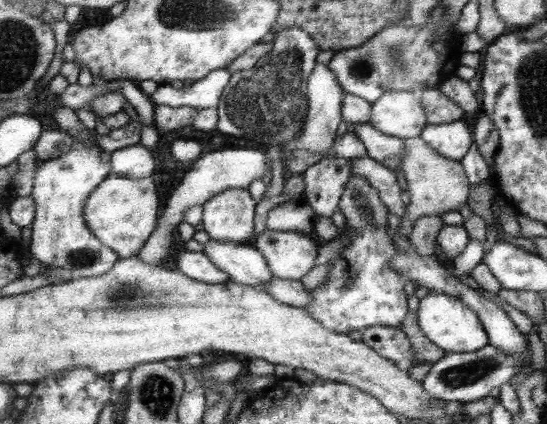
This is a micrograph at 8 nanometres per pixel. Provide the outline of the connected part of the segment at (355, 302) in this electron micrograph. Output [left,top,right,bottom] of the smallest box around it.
[303,173,406,335]

